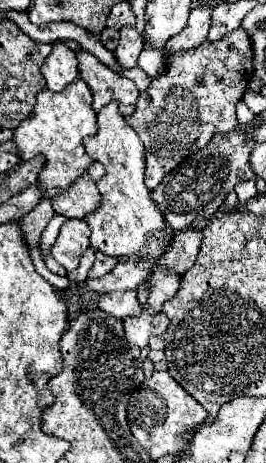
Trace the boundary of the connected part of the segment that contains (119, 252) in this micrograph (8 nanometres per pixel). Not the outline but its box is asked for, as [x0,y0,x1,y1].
[83,99,169,257]

